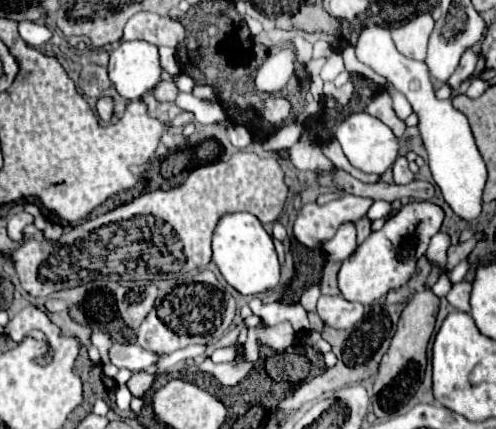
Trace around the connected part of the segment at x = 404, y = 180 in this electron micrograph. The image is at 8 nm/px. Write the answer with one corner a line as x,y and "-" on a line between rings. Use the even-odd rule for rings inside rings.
405,156
397,158
393,164
392,173
396,184
406,185
414,180
414,174
409,169
409,162

